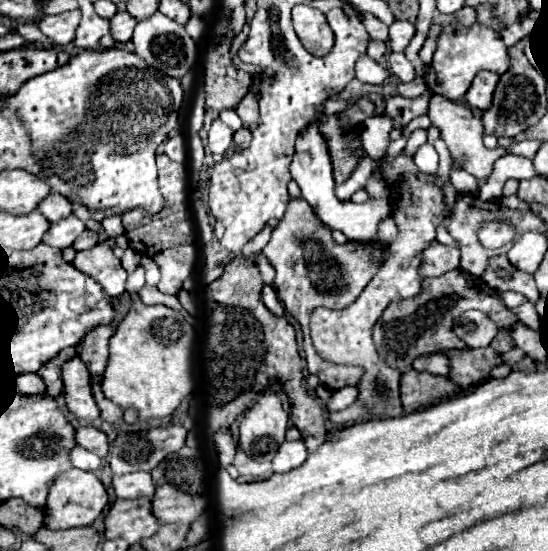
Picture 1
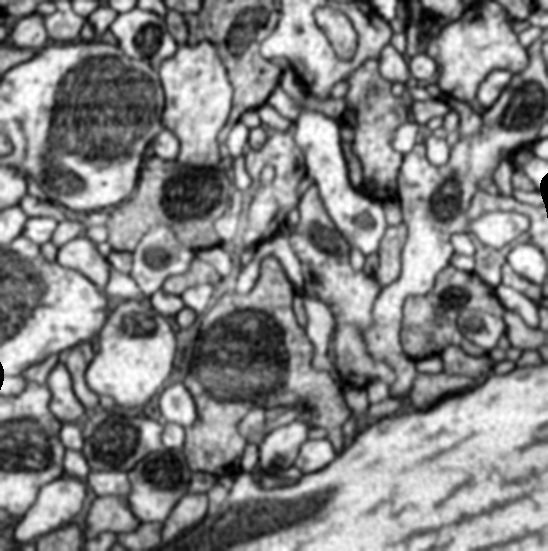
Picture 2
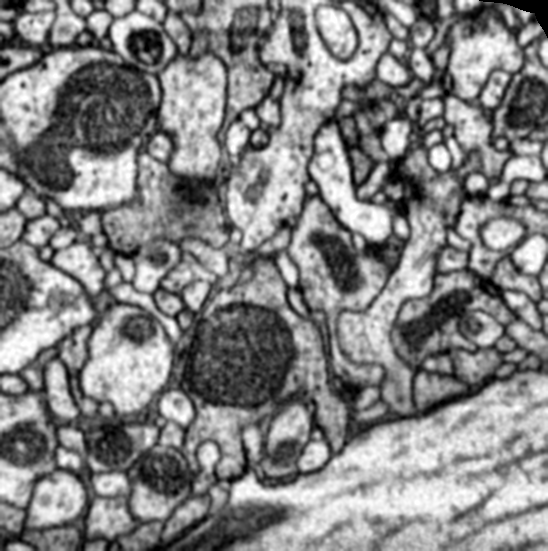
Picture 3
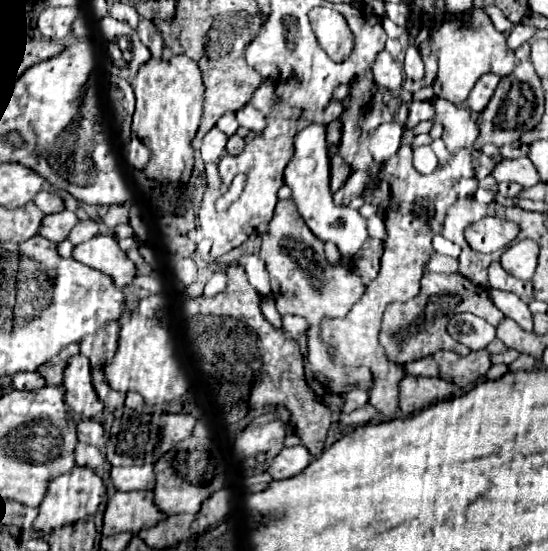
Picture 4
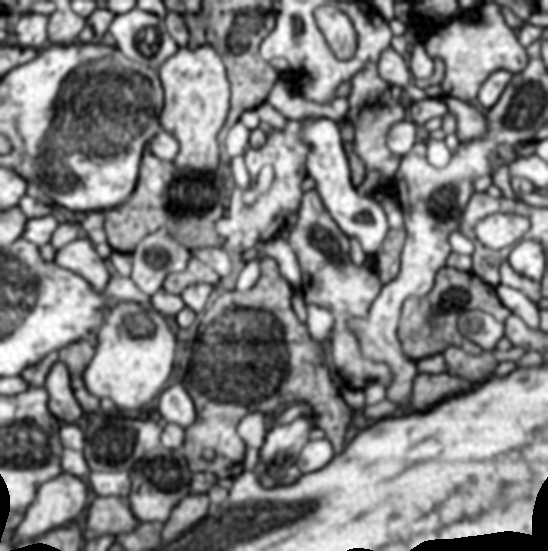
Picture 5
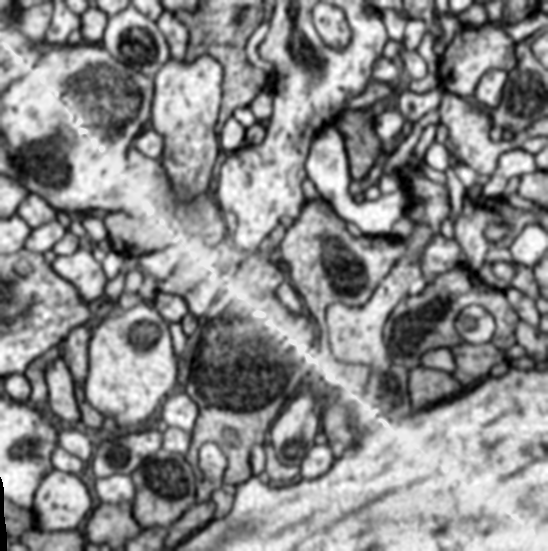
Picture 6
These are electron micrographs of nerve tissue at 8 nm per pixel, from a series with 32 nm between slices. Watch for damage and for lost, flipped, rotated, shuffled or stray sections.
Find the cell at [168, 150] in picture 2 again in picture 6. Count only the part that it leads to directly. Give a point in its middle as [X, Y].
[151, 144]

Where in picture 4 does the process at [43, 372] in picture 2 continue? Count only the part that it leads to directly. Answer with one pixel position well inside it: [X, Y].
[54, 371]

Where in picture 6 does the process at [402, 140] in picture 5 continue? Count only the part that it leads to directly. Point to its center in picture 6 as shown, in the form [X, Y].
[389, 124]

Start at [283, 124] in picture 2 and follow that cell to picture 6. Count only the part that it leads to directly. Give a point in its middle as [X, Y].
[261, 108]

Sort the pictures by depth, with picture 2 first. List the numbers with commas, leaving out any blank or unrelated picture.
2, 5, 4, 3, 1, 6

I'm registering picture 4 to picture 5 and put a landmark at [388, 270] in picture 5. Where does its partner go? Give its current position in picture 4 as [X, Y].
[367, 275]

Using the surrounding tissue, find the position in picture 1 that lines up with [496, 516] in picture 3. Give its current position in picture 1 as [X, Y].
[485, 515]

